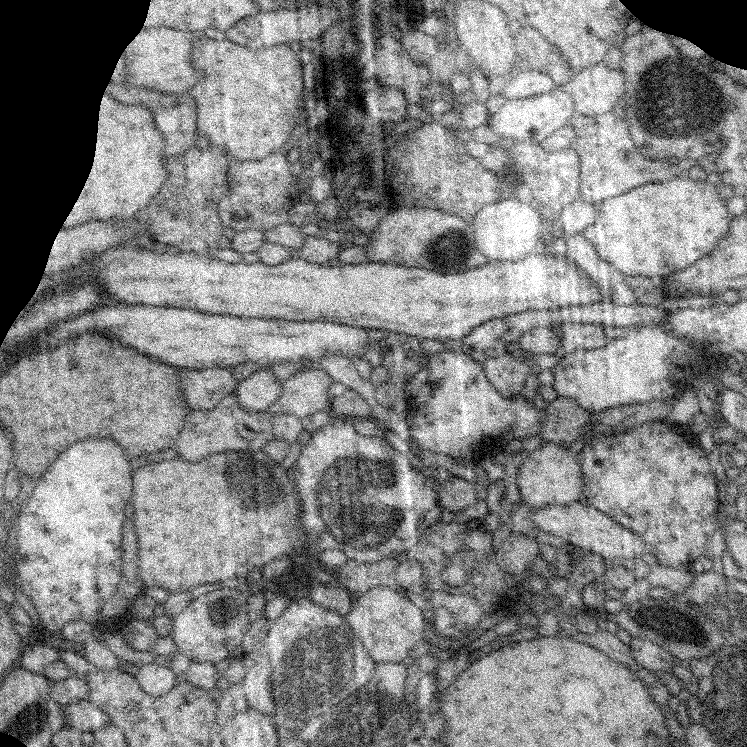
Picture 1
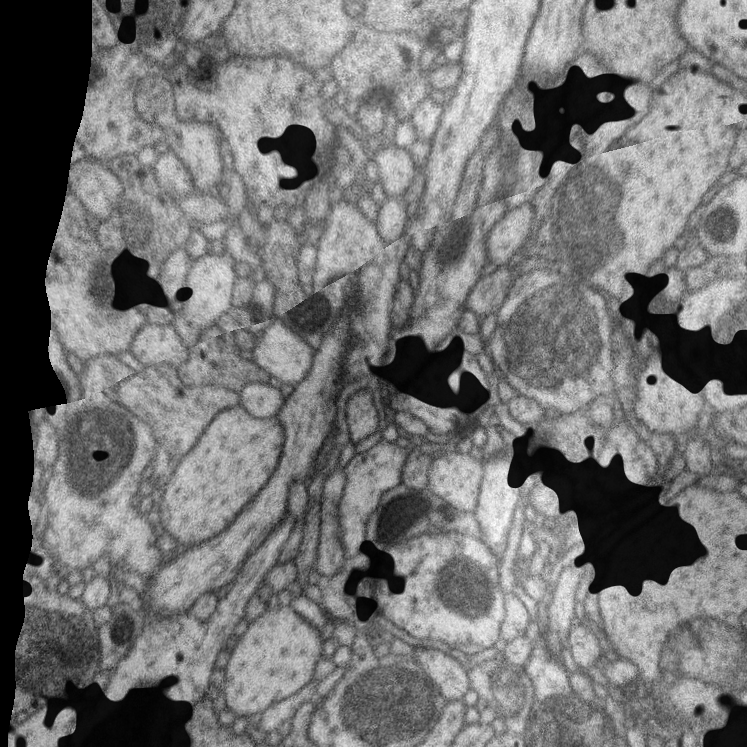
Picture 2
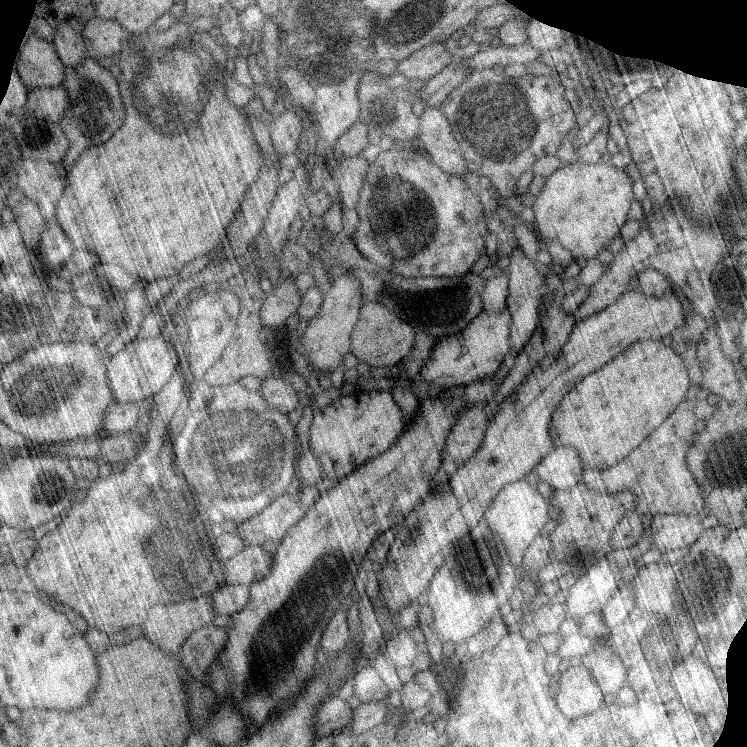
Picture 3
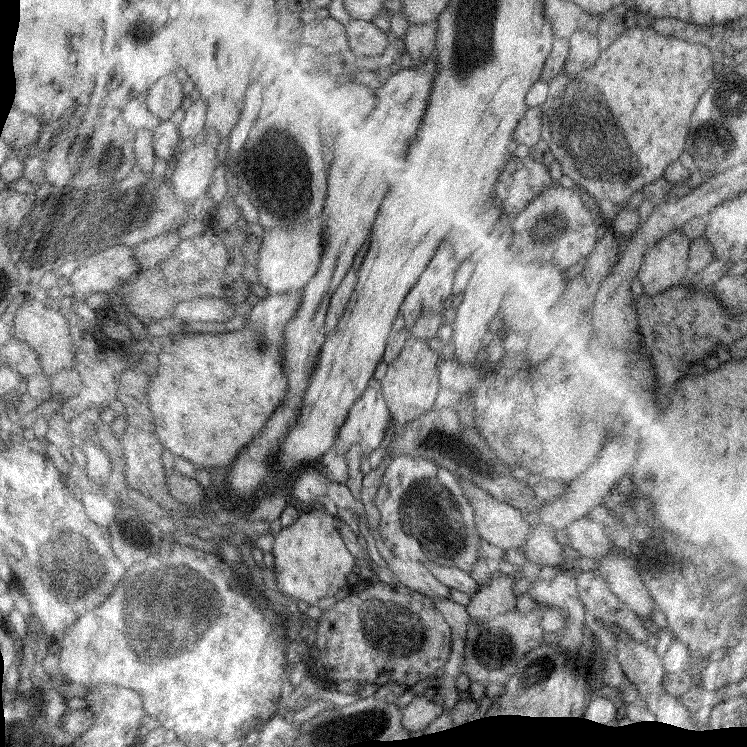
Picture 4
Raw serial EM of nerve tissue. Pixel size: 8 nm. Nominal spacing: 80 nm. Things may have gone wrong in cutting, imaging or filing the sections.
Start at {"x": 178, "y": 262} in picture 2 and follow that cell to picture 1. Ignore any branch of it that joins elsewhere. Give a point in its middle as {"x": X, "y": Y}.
{"x": 529, "y": 84}

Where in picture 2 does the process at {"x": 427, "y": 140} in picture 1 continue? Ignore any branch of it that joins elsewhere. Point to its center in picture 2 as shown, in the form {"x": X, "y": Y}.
{"x": 280, "y": 259}

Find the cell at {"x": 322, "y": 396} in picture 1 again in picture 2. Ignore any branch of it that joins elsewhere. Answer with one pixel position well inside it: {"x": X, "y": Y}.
{"x": 513, "y": 230}

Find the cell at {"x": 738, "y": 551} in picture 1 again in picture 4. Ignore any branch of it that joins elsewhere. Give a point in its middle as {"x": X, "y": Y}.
{"x": 415, "y": 575}

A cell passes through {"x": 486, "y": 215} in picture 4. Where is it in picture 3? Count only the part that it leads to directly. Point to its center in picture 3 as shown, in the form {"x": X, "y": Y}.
{"x": 355, "y": 429}

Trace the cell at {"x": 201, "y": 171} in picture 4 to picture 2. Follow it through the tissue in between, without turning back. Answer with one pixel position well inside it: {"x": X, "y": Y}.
{"x": 209, "y": 291}

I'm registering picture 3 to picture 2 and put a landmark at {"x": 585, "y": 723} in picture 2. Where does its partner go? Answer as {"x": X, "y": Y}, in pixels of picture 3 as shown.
{"x": 306, "y": 51}

